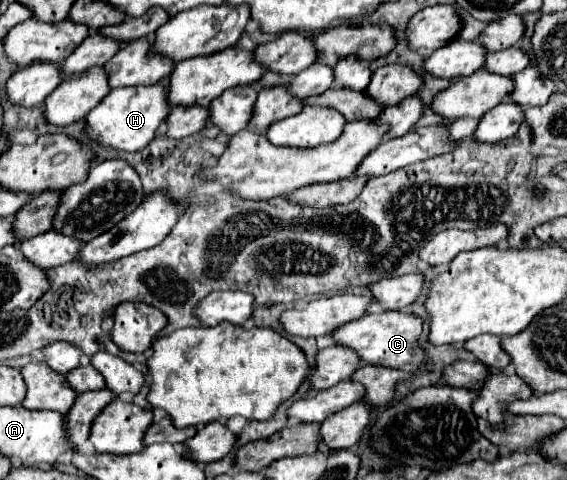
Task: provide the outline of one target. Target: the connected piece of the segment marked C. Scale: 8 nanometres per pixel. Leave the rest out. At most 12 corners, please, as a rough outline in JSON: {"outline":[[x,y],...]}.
{"outline":[[384,311],[333,331],[365,363],[411,369],[425,363],[423,319]]}

